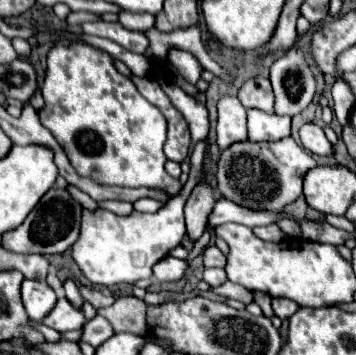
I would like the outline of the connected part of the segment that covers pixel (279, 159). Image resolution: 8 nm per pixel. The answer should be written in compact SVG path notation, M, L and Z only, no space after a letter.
M292 136L280 142L236 142L220 154L218 160L218 188L224 198L252 208L282 212L286 204L294 202L302 194L302 180L310 168L318 166L314 156L300 148Z

